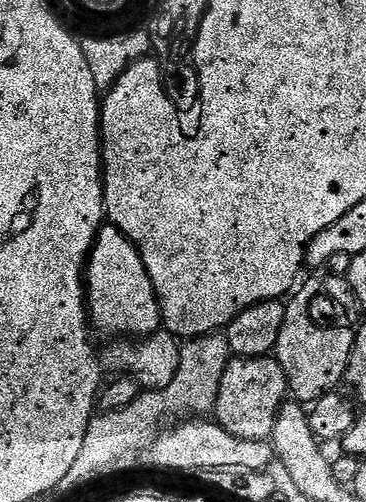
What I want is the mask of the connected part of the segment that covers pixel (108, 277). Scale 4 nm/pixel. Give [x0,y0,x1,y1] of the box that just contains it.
[83,224,162,337]

